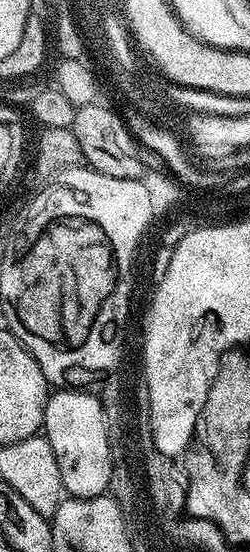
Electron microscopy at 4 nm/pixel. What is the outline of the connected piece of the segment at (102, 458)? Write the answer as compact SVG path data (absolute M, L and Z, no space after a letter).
M62 389L47 396L44 436L52 447L52 455L56 455L62 488L69 496L100 497L102 485L106 485L108 475L107 436L103 433L105 424L101 400L93 392Z

